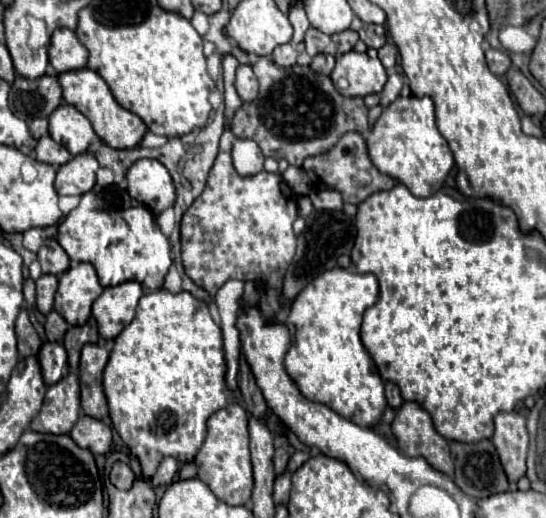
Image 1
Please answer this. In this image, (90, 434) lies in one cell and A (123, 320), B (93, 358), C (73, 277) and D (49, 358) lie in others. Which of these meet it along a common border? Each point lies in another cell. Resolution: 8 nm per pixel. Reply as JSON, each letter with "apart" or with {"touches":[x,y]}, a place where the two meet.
{"A":"apart","B":{"touches":[91,416]},"C":"apart","D":"apart"}

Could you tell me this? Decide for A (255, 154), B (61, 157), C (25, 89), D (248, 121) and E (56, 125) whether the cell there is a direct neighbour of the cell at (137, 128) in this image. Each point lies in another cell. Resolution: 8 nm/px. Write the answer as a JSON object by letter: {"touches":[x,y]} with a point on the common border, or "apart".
{"A":"apart","B":"apart","C":{"touches":[61,88]},"D":"apart","E":{"touches":[84,116]}}

